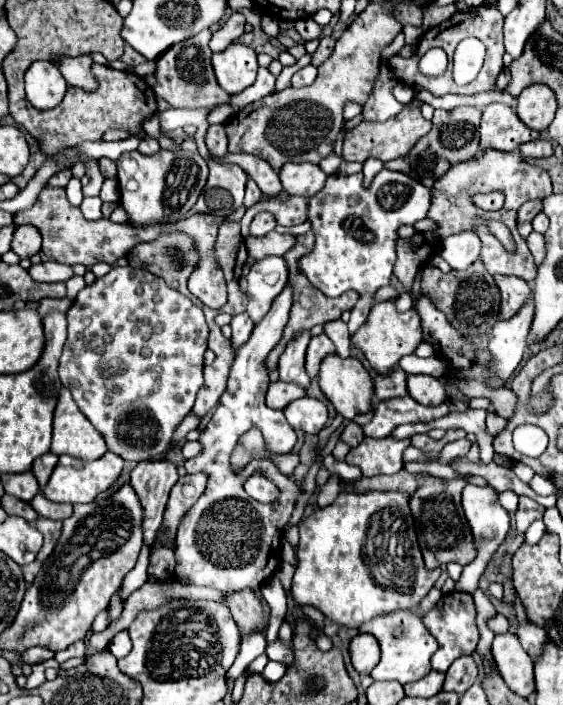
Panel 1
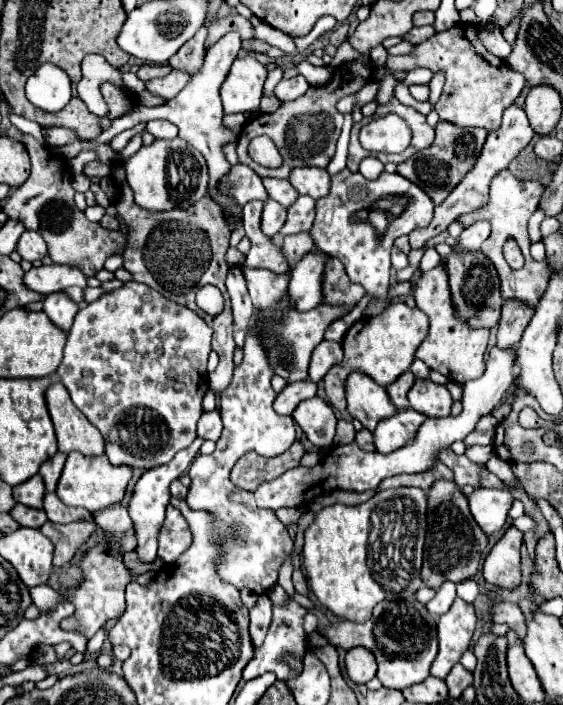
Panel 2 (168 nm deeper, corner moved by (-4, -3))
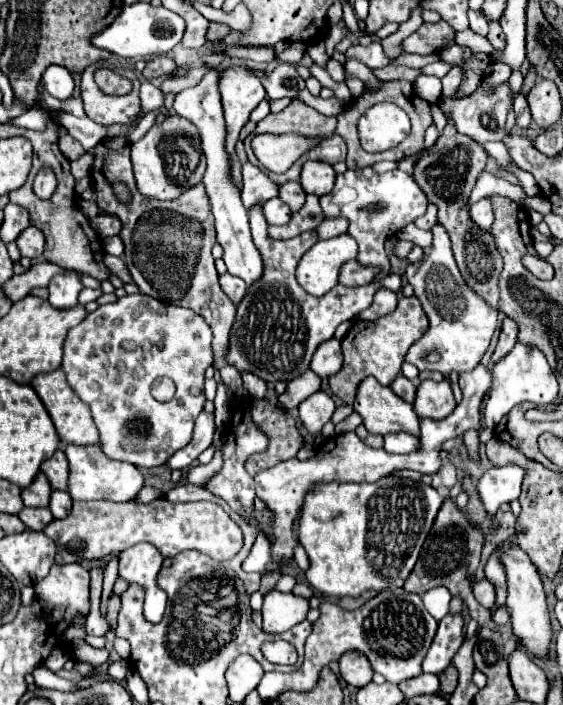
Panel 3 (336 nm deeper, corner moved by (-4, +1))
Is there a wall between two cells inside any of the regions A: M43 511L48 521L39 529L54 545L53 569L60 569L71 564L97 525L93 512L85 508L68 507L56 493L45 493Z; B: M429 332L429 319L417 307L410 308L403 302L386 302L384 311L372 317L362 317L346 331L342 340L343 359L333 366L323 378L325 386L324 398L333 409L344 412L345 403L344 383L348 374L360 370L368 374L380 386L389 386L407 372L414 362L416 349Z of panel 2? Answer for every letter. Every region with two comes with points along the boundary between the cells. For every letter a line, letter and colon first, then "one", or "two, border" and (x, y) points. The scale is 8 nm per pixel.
A: two, border (48, 521), (62, 524), (77, 520), (93, 521)
B: one

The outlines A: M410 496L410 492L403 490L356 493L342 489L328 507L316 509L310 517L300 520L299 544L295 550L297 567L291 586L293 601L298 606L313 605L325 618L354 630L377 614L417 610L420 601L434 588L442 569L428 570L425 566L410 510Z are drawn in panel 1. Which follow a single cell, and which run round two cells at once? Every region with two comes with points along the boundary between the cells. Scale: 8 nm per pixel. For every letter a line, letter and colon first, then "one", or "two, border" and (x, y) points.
A: one

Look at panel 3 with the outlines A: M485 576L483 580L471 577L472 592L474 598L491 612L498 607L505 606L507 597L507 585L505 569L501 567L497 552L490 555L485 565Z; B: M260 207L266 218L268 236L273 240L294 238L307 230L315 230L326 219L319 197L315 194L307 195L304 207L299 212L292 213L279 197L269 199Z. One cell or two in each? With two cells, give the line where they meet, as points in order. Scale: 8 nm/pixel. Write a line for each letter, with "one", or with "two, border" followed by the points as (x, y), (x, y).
A: two, border (487, 578), (494, 589), (495, 608)
B: two, border (293, 213), (285, 223), (267, 225)

